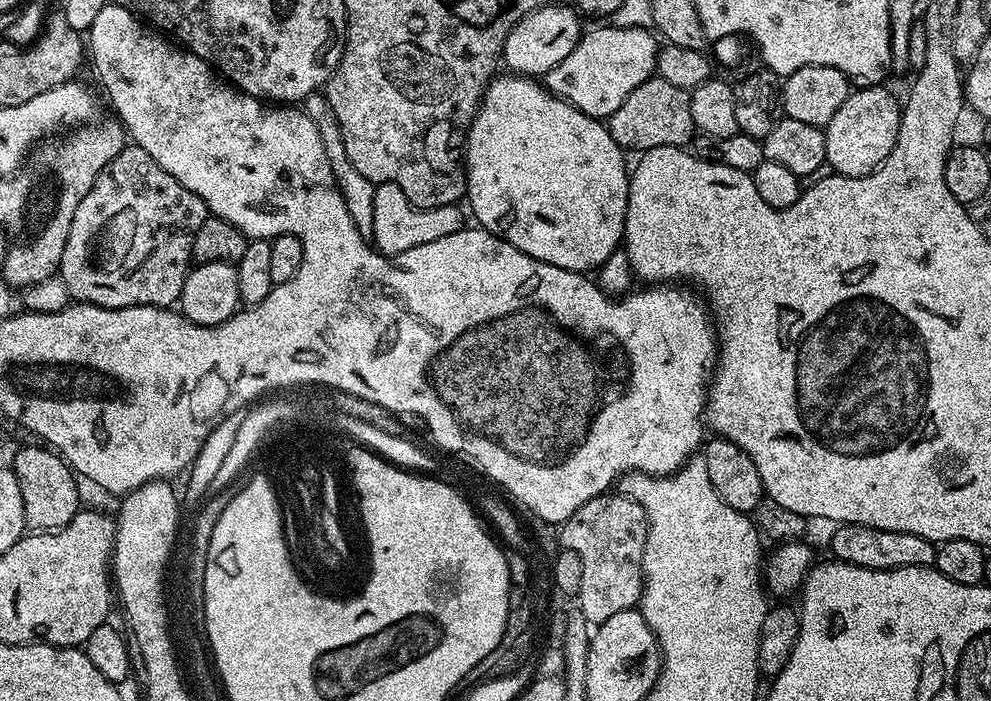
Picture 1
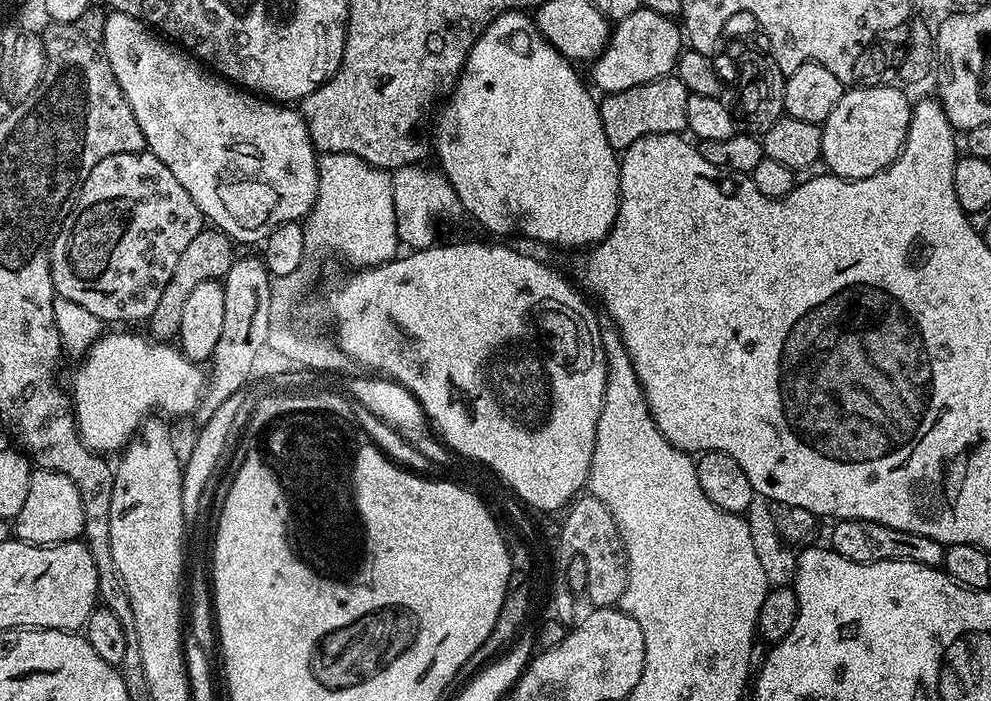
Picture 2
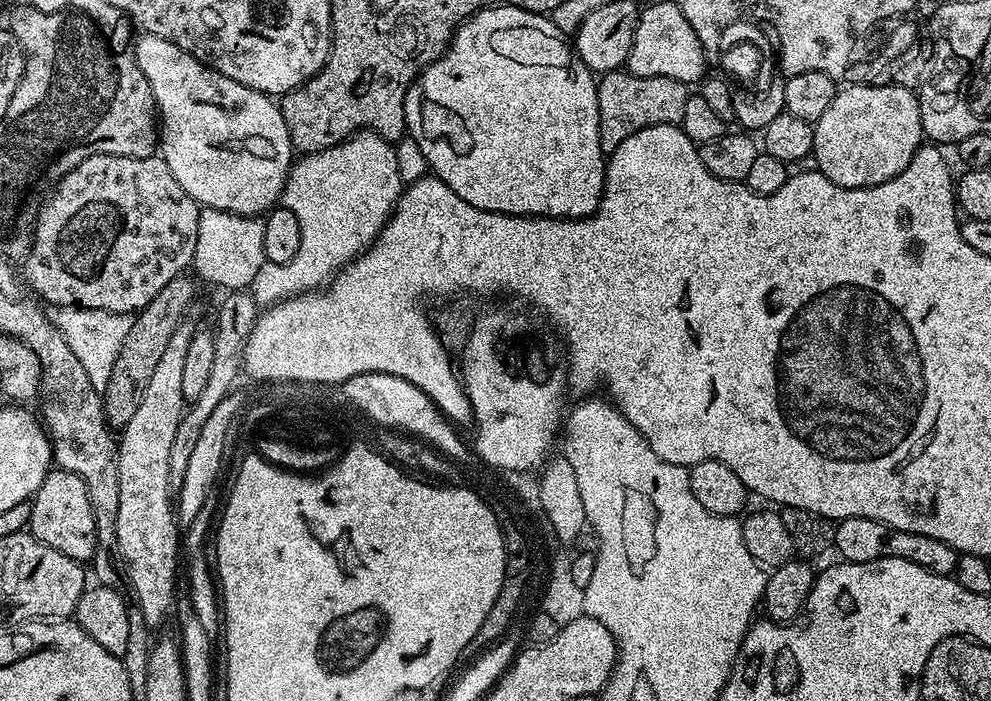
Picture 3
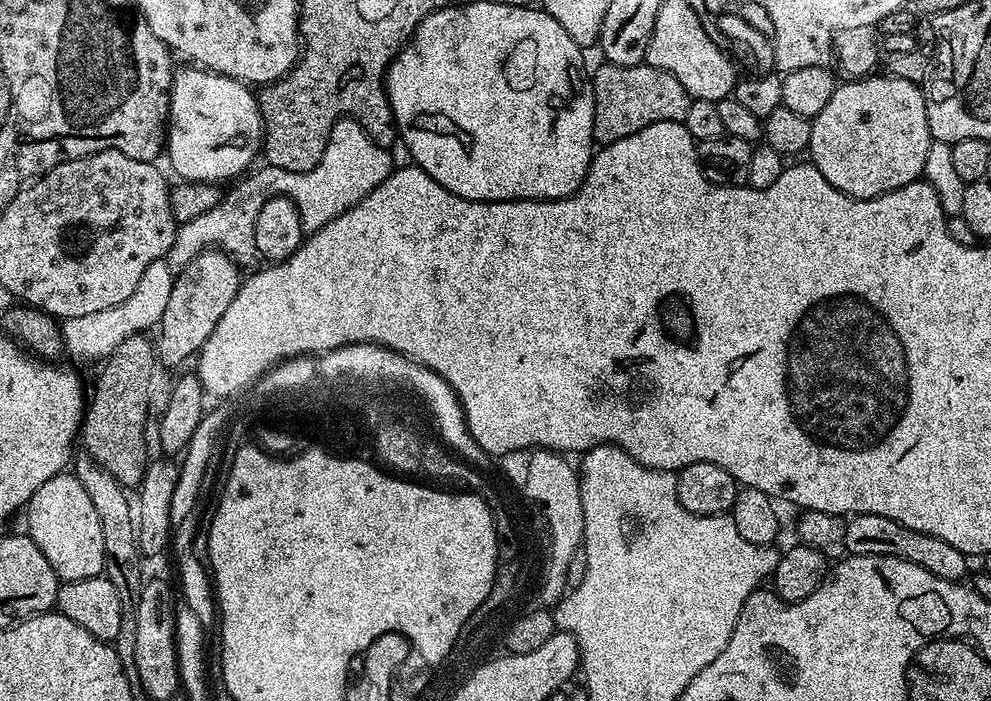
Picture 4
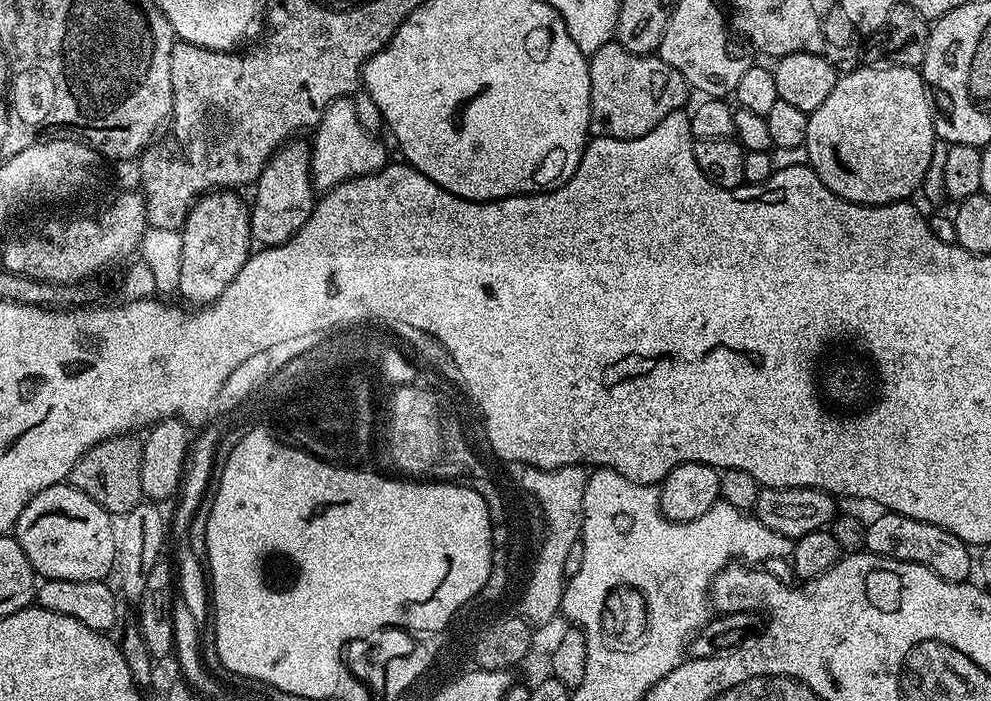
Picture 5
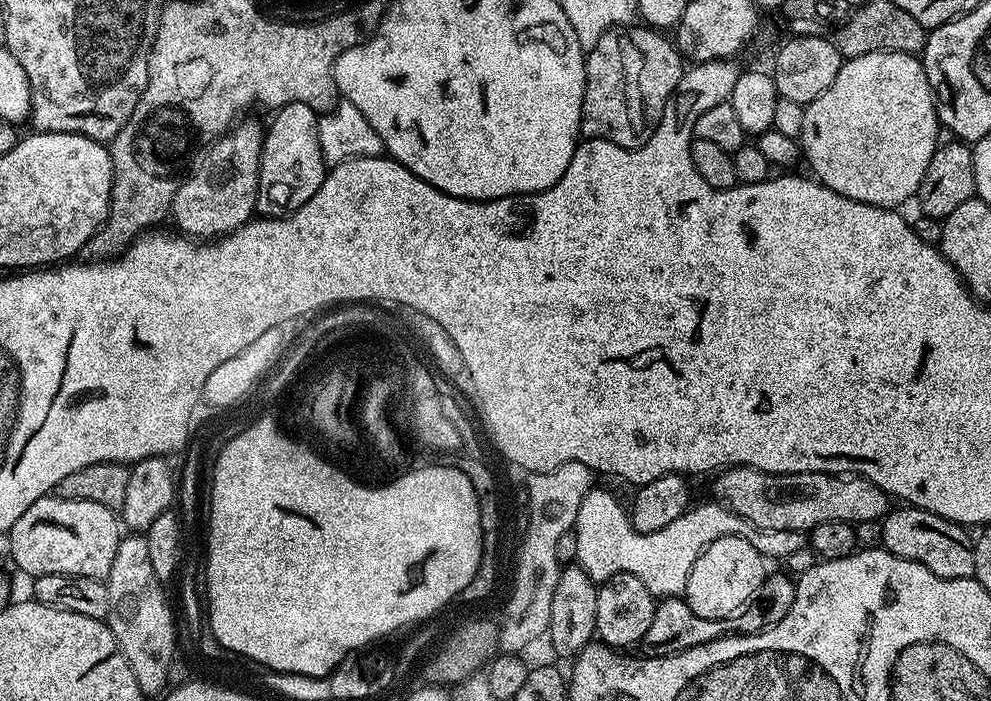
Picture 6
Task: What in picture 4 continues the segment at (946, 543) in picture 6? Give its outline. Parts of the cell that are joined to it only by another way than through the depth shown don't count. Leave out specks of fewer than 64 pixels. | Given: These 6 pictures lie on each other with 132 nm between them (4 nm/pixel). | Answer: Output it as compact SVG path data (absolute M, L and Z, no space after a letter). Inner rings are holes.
M869 512L853 515L847 521L846 553L848 556L889 556L906 562L914 562L914 566L922 566L922 570L930 570L930 574L943 580L960 582L969 575L969 557L963 552L954 550L950 542L942 542L942 538L934 538L930 534L910 530L890 518L882 518L878 514Z

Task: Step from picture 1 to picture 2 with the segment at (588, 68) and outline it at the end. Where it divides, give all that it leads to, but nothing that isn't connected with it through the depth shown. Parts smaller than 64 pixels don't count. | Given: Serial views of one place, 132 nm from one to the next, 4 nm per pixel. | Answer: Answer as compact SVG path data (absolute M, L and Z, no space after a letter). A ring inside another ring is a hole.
M640 7L634 10L634 14L615 21L603 54L597 56L591 65L591 83L597 89L600 87L601 93L607 94L630 90L630 86L638 86L651 80L661 80L663 76L675 73L681 51L681 25L673 17Z

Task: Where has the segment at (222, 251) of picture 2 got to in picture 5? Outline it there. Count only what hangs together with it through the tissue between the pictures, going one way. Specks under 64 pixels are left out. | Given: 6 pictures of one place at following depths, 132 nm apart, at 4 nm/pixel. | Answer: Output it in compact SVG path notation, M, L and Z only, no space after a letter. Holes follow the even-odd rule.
M132 434L115 436L109 440L98 442L72 467L67 483L73 488L82 490L86 498L98 502L109 514L123 518L134 506L145 499L142 490L142 450L143 443Z

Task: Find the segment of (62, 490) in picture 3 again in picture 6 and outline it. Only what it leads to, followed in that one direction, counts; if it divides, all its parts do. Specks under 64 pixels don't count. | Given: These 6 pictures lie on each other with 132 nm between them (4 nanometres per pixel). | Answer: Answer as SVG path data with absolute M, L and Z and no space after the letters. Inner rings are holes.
M55 494L38 498L6 536L13 562L29 572L29 577L78 574L99 580L110 574L121 539L122 524L113 509L98 506L98 502L67 500Z

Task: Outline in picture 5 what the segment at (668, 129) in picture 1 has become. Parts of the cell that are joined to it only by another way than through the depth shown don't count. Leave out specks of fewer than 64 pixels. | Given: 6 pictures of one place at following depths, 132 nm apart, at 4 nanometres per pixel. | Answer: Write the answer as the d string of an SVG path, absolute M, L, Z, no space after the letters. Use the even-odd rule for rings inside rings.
M613 42L602 46L602 50L591 53L588 61L590 70L590 132L593 137L613 136L619 140L633 140L642 134L650 134L666 118L666 114L675 112L685 107L690 89L686 78L674 70L658 54L639 56L630 50L626 50L619 44Z

